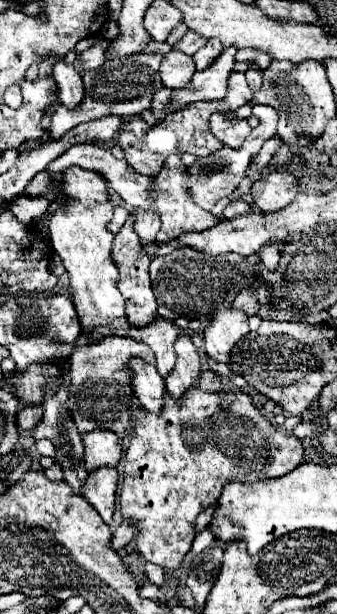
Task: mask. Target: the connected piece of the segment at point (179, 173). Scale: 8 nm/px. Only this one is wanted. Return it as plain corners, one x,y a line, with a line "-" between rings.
83,143
83,145
73,145
69,151
65,151
61,157
57,157
51,165
49,171
53,173
61,173
63,169
67,169
69,165
81,165
83,169
93,169
93,171
101,171
107,177
109,187
131,207
141,207
141,209
155,209
161,215
161,229
157,235
157,241
169,241
177,235
181,235
183,231
201,231
201,229
209,229
209,225
217,223
217,217
213,217
211,213
199,209
191,197
189,191
183,187
185,177
187,177
187,167
181,163
179,155
169,157
169,161
163,163
161,173
151,179
145,177
141,173
137,173
135,169
129,169
129,165
123,159
115,159
107,149
101,149
97,145
91,143

